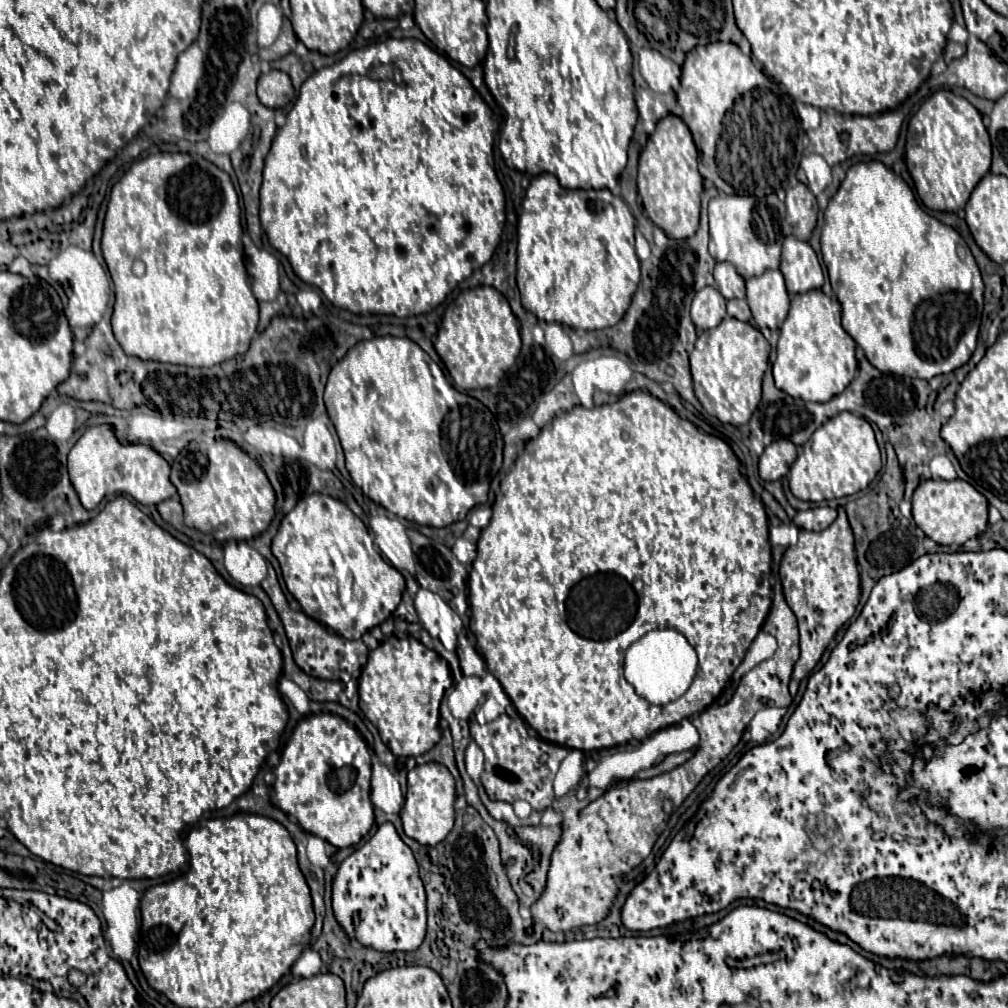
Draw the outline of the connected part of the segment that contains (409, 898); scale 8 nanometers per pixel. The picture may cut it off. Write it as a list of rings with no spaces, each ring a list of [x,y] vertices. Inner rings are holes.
[[[392,823],[380,825],[370,841],[366,841],[360,849],[342,861],[332,883],[332,907],[338,923],[346,929],[346,933],[366,947],[378,951],[414,951],[420,947],[427,929],[426,893],[418,877],[416,859]]]

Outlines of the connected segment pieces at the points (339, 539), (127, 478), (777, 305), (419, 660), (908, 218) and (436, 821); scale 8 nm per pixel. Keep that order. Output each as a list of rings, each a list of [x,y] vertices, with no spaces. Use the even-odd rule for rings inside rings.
[[[316,493],[298,501],[298,505],[282,519],[276,537],[272,539],[272,553],[280,563],[284,583],[308,617],[314,617],[324,627],[334,629],[344,639],[360,639],[372,627],[384,623],[402,601],[406,589],[404,577],[380,555],[372,543],[366,525],[342,501]]]
[[[106,423],[88,427],[76,441],[72,451],[68,453],[68,473],[80,497],[80,503],[88,511],[112,493],[126,493],[142,505],[158,505],[160,501],[176,495],[176,487],[170,483],[168,461],[150,445],[120,443],[120,439],[112,435],[112,425]]]
[[[764,271],[760,277],[746,279],[746,299],[750,295],[750,311],[758,329],[770,329],[776,333],[788,315],[788,291],[780,271]]]
[[[386,637],[384,643],[380,643],[368,657],[366,667],[362,669],[358,679],[359,707],[362,713],[372,721],[372,725],[378,729],[384,745],[396,755],[396,757],[416,757],[426,751],[430,751],[440,741],[440,701],[446,693],[446,689],[452,687],[452,673],[448,667],[448,661],[442,659],[436,651],[426,649],[418,639],[398,639],[398,637]]]
[[[866,161],[866,163],[856,163],[846,171],[846,179],[840,183],[836,195],[830,199],[826,211],[824,211],[824,227],[821,232],[821,252],[824,257],[824,263],[829,274],[831,287],[840,305],[842,305],[842,327],[846,333],[864,349],[868,361],[880,369],[888,371],[894,375],[904,375],[904,377],[918,377],[918,379],[932,379],[942,373],[950,373],[972,357],[976,349],[976,339],[978,339],[978,329],[980,329],[980,317],[982,317],[982,307],[984,307],[984,283],[980,269],[966,245],[966,241],[954,231],[952,227],[940,223],[932,215],[928,215],[918,203],[908,187],[908,183],[896,175],[890,167],[886,167],[880,161]]]
[[[440,763],[416,765],[408,773],[408,793],[406,793],[404,807],[400,811],[404,833],[410,839],[418,841],[420,845],[438,845],[448,835],[448,831],[452,831],[454,799],[456,799],[454,777],[444,765]]]

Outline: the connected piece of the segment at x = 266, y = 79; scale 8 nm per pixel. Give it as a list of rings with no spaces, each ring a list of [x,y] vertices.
[[[272,69],[258,81],[258,99],[270,109],[282,109],[294,99],[294,87],[284,71]]]

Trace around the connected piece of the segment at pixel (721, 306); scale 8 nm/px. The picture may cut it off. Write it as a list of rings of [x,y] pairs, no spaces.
[[[704,287],[694,295],[690,313],[698,331],[712,329],[726,317],[726,299],[714,287]]]

